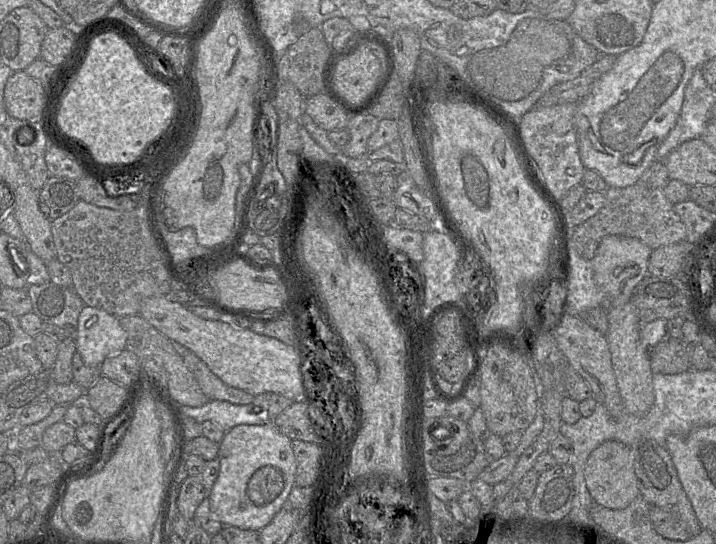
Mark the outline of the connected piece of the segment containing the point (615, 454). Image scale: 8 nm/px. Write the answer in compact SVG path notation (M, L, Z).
M607 440L591 452L584 467L584 477L594 502L609 509L624 509L640 494L633 452L629 446L616 440Z

